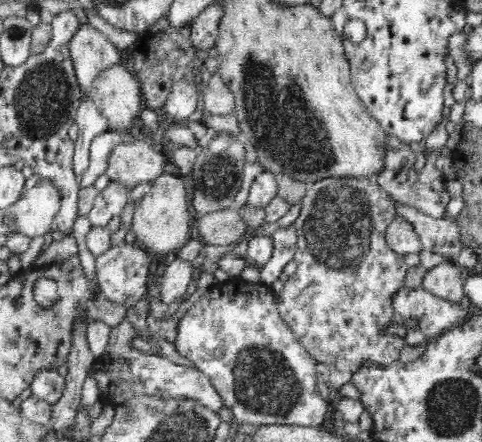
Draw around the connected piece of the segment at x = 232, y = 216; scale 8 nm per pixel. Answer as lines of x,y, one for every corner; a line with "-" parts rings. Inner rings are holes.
236,207
202,214
194,220
199,235
209,245
231,245
247,229

